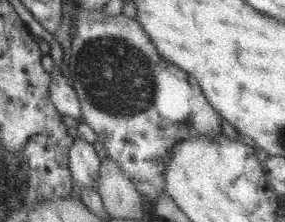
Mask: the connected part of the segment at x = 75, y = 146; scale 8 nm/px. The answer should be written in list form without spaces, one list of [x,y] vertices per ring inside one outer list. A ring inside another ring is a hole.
[[[75,136],[67,150],[67,157],[68,168],[76,185],[97,189],[101,155],[93,150],[93,145]]]

